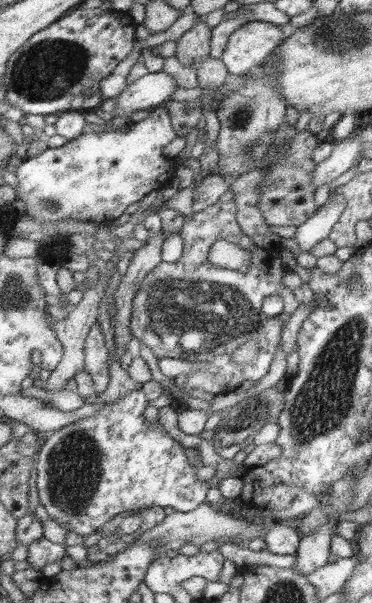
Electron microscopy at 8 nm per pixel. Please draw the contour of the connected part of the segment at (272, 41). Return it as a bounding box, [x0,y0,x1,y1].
[220,21,284,74]

